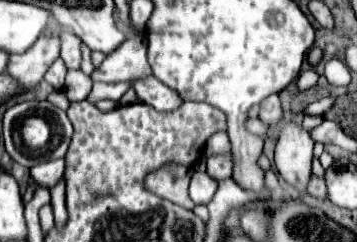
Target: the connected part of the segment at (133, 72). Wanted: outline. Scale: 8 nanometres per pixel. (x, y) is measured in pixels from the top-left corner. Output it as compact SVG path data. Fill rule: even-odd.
M127 36L127 40L109 56L103 64L93 70L93 82L133 82L137 78L149 76L151 68L147 64L147 44L143 36Z

